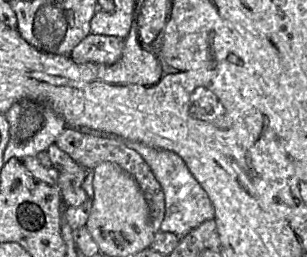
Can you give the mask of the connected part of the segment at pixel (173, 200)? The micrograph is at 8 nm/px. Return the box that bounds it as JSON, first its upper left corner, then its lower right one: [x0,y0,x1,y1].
[122,139,215,237]

